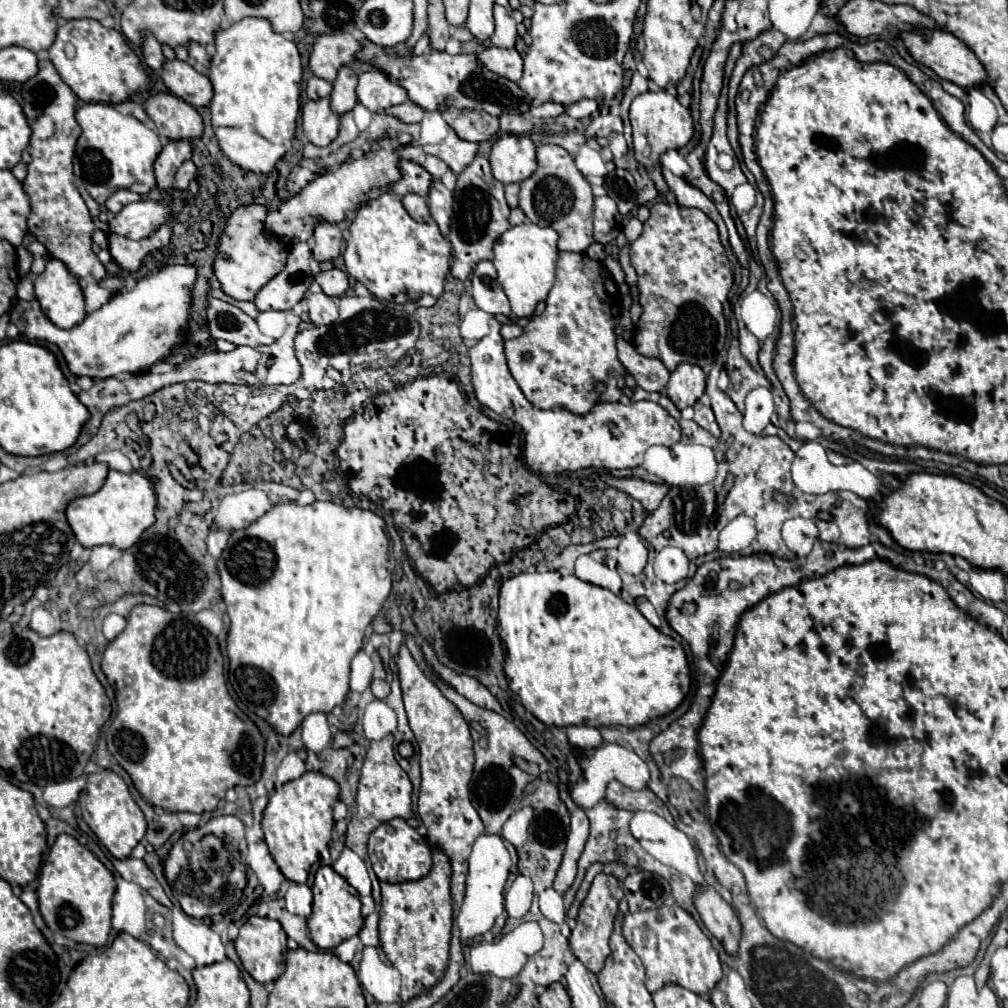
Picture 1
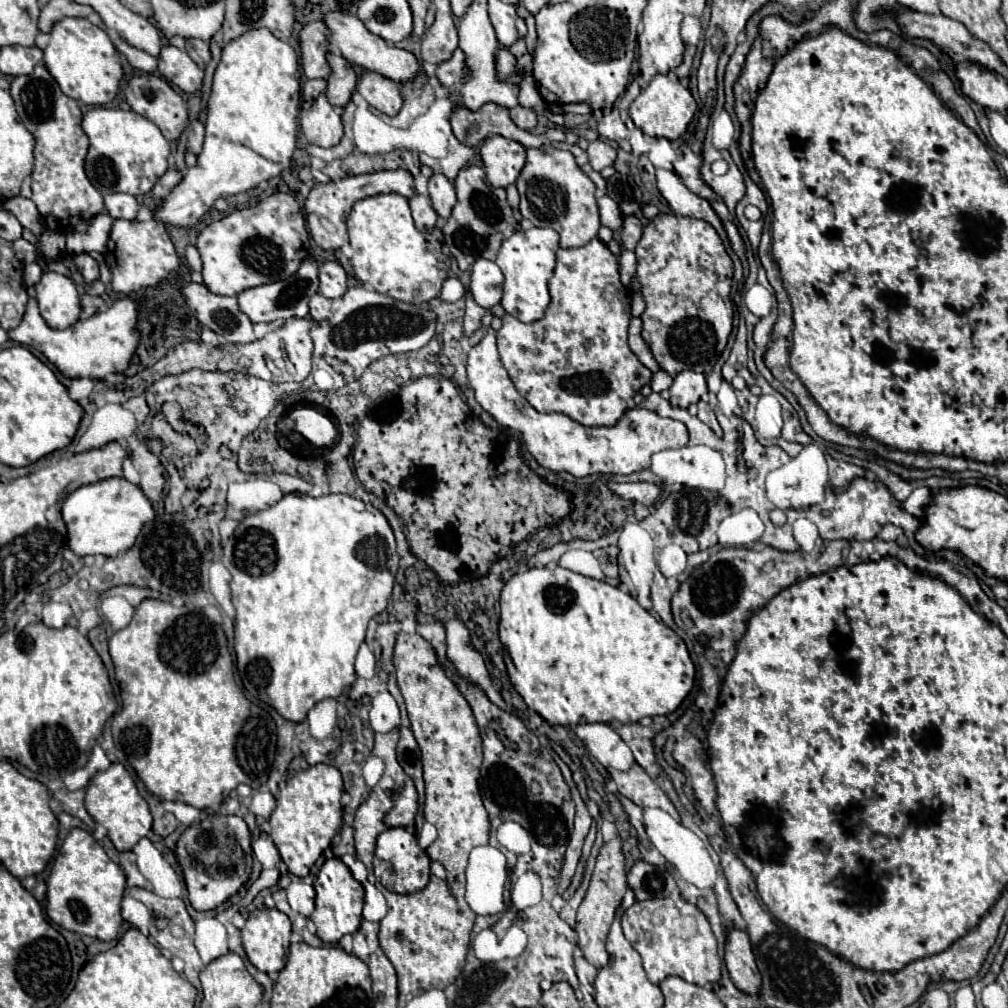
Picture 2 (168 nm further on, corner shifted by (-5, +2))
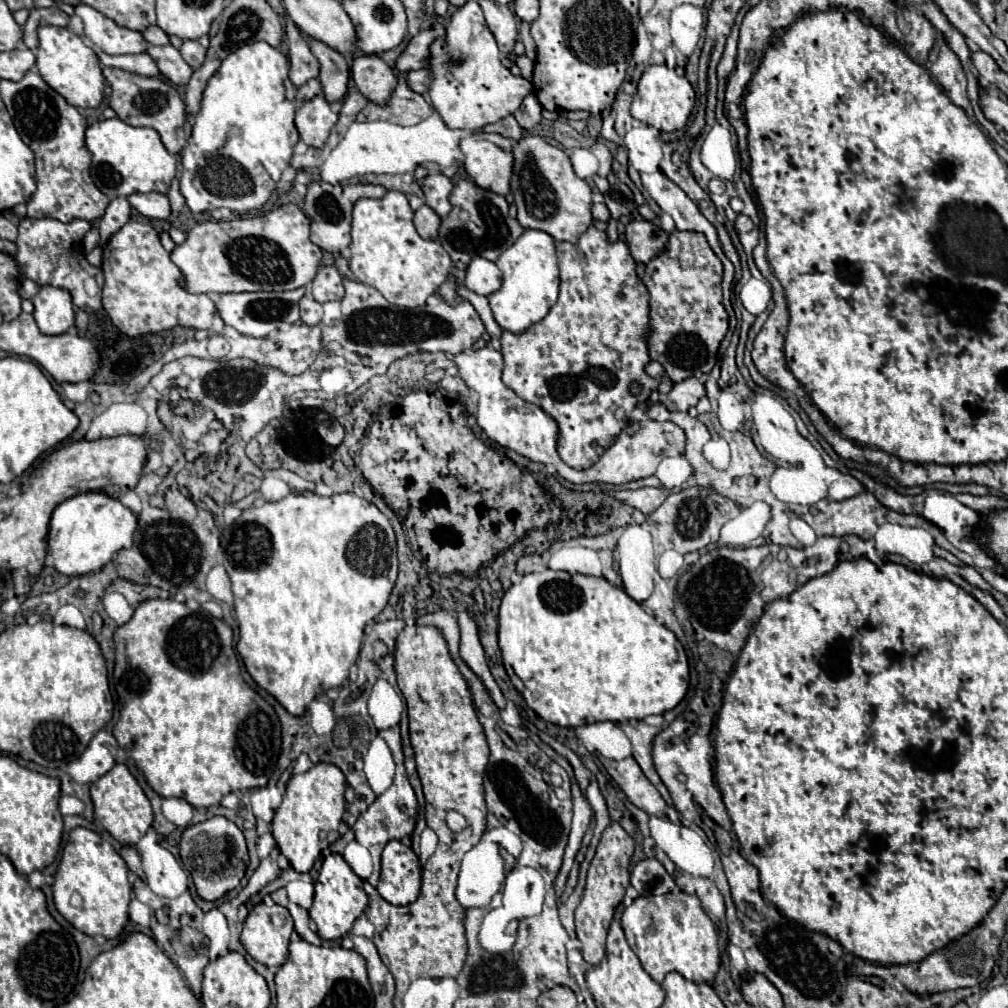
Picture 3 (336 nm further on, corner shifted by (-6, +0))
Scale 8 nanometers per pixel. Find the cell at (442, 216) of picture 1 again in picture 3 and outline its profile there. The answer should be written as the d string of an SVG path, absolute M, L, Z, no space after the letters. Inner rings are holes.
M441 172L437 174L429 174L425 180L423 180L423 194L425 194L425 204L429 208L433 208L441 218L449 214L451 210L451 204L449 204L449 194L453 190L453 182L443 176Z

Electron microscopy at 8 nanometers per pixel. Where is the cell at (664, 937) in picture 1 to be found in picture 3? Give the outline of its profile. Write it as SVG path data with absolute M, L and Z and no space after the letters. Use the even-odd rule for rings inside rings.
M675 888L667 896L639 896L621 916L621 926L631 950L641 960L643 970L657 982L669 972L679 972L689 982L713 982L719 970L717 932L703 912L697 896Z

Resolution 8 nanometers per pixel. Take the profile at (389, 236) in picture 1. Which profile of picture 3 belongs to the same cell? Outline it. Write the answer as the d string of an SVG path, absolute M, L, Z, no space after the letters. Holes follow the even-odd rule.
M389 190L383 198L361 198L355 202L351 238L349 268L355 278L377 288L387 302L397 306L423 306L447 280L453 266L449 254L439 242L423 240L417 234L407 196L397 190Z

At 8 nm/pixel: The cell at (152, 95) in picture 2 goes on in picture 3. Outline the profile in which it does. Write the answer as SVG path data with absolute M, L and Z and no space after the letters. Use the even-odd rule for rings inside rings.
M105 68L103 72L105 72L107 82L111 84L109 104L117 112L117 116L131 126L155 128L161 134L161 140L171 154L181 152L181 148L185 146L185 134L183 134L185 104L179 92L173 88L173 84L163 78L147 78L147 76L123 72L117 68Z

